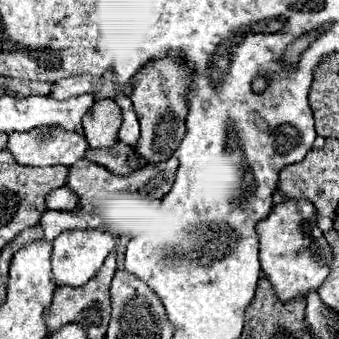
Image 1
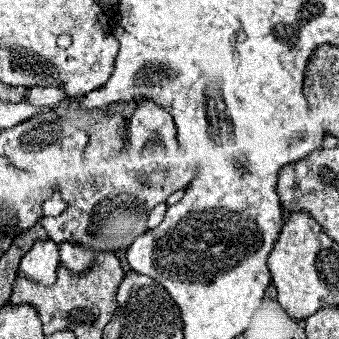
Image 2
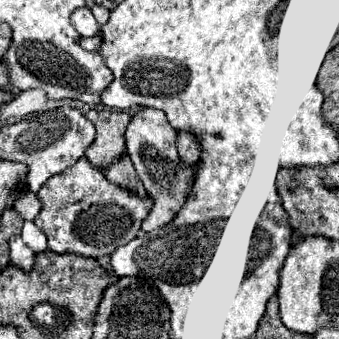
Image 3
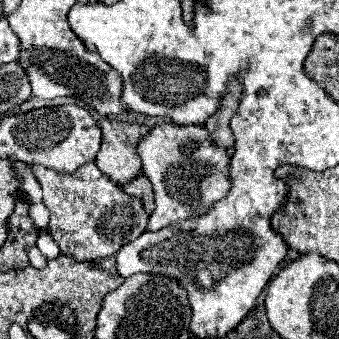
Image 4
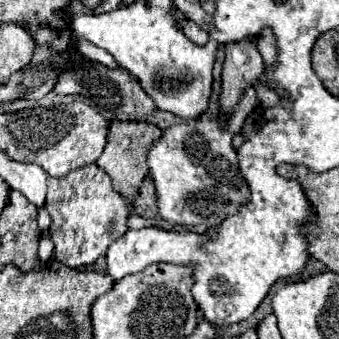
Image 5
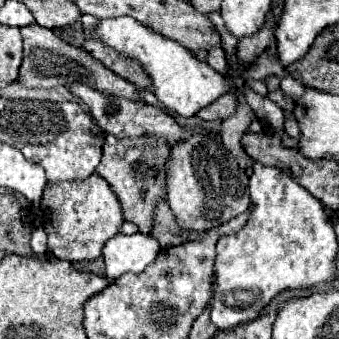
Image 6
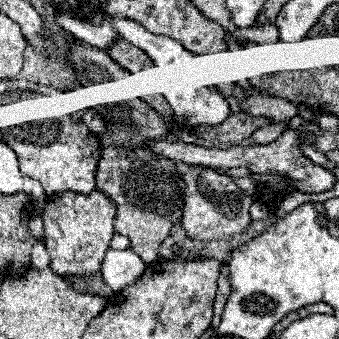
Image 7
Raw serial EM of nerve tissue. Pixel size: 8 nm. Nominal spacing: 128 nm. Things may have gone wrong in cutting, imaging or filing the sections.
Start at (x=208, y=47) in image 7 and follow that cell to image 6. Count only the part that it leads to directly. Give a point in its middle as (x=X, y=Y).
(x=176, y=18)

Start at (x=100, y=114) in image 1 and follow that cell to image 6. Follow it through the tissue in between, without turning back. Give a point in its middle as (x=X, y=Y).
(x=135, y=168)

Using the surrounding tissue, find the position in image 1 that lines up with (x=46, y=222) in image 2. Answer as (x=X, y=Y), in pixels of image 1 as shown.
(x=40, y=218)

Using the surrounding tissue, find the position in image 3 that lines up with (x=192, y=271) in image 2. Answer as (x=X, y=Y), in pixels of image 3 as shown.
(x=174, y=272)

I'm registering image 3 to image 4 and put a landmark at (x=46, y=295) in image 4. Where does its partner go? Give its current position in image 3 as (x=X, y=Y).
(x=35, y=294)

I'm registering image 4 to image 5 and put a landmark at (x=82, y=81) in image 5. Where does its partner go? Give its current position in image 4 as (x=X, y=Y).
(x=75, y=82)

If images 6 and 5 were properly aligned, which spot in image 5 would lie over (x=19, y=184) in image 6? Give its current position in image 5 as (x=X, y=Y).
(x=25, y=188)

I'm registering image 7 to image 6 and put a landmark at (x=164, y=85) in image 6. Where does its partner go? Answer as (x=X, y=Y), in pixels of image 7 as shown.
(x=166, y=99)

